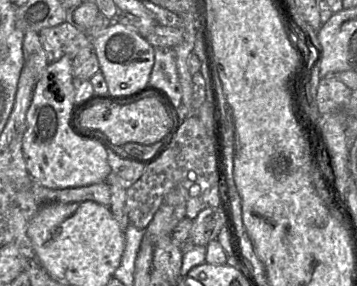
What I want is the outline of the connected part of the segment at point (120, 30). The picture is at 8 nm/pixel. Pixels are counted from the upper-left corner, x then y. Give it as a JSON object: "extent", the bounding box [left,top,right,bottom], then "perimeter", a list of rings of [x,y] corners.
{"extent":[91,23,155,98],"perimeter":[[[112,23],[104,32],[91,39],[92,46],[98,57],[100,71],[108,86],[111,98],[135,94],[149,86],[155,48],[136,31],[120,23]]]}

